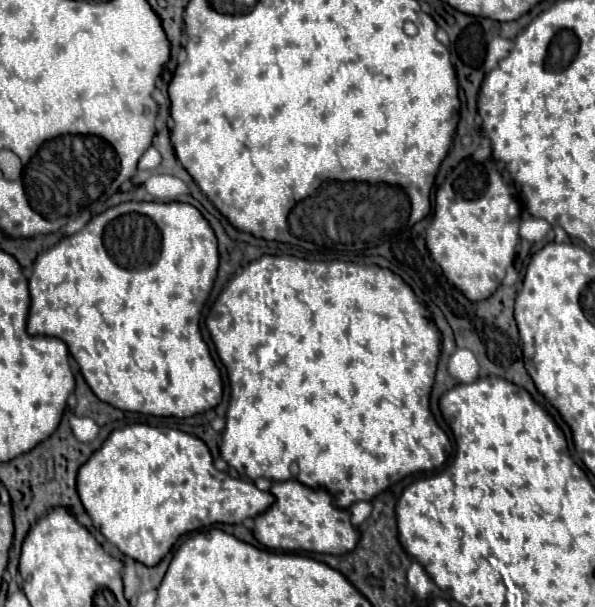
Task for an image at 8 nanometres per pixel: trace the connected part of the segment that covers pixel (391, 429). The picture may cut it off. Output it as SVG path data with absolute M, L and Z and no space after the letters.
M262 256L250 262L224 286L224 290L220 292L212 310L206 316L206 328L216 346L216 354L226 366L230 378L230 404L220 442L220 456L226 460L230 468L234 468L240 474L240 478L256 480L262 476L272 482L296 480L314 490L324 488L330 492L334 506L346 510L354 502L370 502L388 486L400 482L410 474L434 472L446 462L452 446L448 436L432 418L428 406L430 388L434 384L434 372L440 356L440 334L428 318L426 308L416 300L414 292L390 270L384 270L380 266L358 266L340 260L308 262L296 256Z

